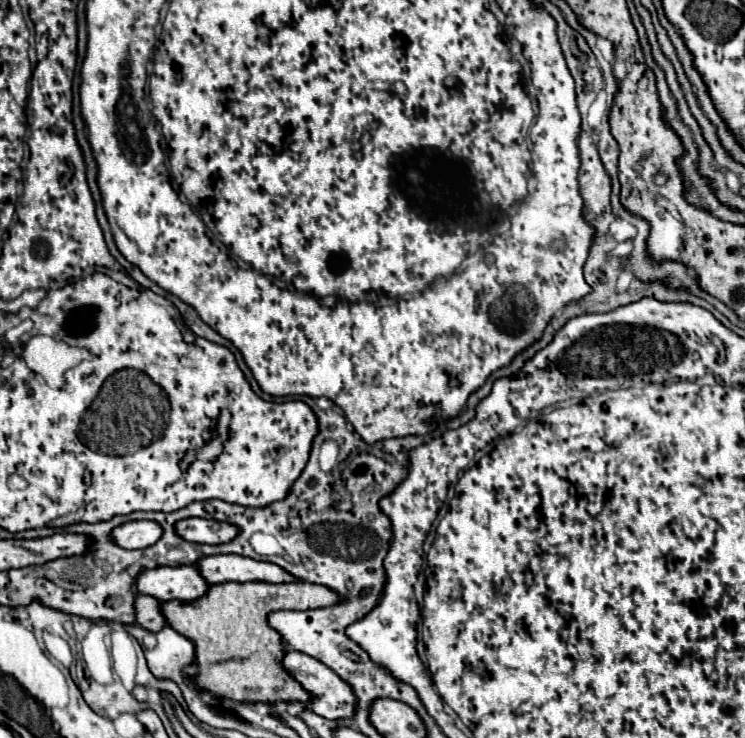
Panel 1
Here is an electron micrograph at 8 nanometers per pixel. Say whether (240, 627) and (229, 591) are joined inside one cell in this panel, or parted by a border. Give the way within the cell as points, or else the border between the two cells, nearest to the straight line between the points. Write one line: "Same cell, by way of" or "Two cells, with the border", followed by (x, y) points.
Same cell, by way of (228, 609)

